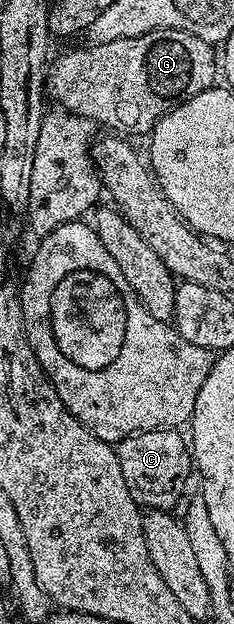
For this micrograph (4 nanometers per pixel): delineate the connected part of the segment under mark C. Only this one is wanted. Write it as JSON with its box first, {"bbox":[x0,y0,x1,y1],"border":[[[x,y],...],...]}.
{"bbox":[116,429,195,510],"border":[[[156,429],[155,431],[143,431],[131,435],[127,439],[116,442],[119,468],[123,470],[123,483],[127,483],[127,491],[131,491],[131,499],[142,510],[163,509],[176,510],[177,500],[185,489],[185,480],[189,477],[189,469],[194,468],[195,462],[190,446],[180,437],[177,429]]]}

